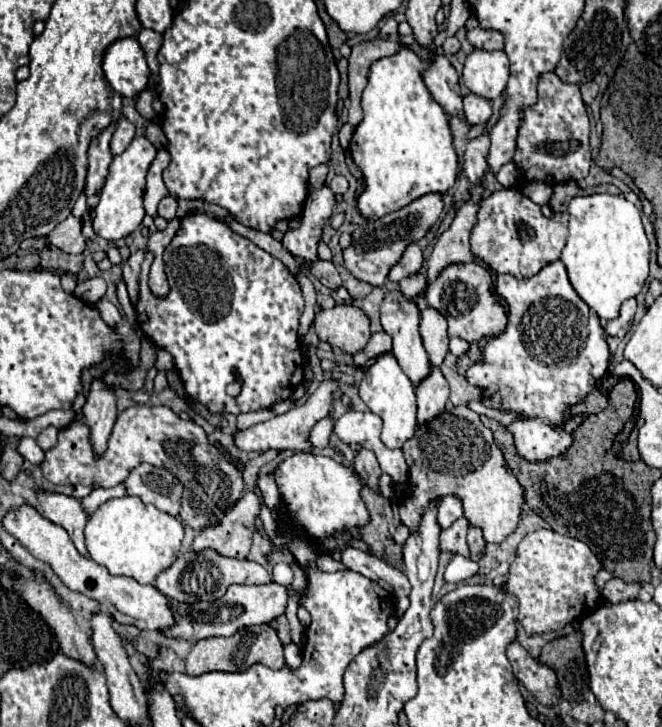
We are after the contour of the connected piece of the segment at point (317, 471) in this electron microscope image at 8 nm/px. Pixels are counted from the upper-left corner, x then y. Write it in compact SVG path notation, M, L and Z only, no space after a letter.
M297 452L289 458L283 458L269 474L279 488L281 504L287 512L289 524L297 524L311 538L325 540L349 528L361 528L369 522L369 510L361 498L363 482L353 466L341 464L329 456Z

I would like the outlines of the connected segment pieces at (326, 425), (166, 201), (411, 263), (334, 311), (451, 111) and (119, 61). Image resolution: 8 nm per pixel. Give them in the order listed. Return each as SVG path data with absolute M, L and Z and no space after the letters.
M323 418L323 420L319 420L319 422L313 426L309 440L311 440L311 444L313 444L315 448L323 450L325 446L329 446L329 436L331 436L331 432L333 432L333 420L331 420L331 418Z
M165 196L159 202L159 216L163 216L165 220L171 220L177 214L177 200L173 196Z
M411 244L405 250L405 254L401 256L401 260L391 268L389 280L397 284L399 280L403 280L407 276L415 276L421 266L423 266L423 252L421 252L421 248L417 244Z
M337 304L331 310L317 312L315 330L321 340L347 354L357 354L371 338L369 316L353 304Z
M435 56L431 60L427 70L423 72L423 80L425 80L433 100L441 108L449 116L457 116L465 122L463 100L461 100L461 94L459 94L459 76L445 56Z
M121 38L113 42L105 52L103 70L111 88L127 98L139 96L147 88L151 74L137 38Z

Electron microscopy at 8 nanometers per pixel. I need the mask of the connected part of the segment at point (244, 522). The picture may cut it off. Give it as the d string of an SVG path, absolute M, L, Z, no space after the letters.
M243 494L229 512L221 518L221 524L203 528L193 544L193 552L201 552L205 548L211 548L219 552L221 556L243 560L249 554L251 538L255 532L253 518L259 516L259 498L255 494Z

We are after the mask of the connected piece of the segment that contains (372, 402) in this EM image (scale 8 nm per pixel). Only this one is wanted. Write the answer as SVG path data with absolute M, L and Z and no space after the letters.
M385 354L377 358L373 366L367 368L363 382L359 384L361 400L383 420L381 440L387 448L403 448L415 430L417 430L417 410L415 410L415 388L405 372L399 368L393 354Z

